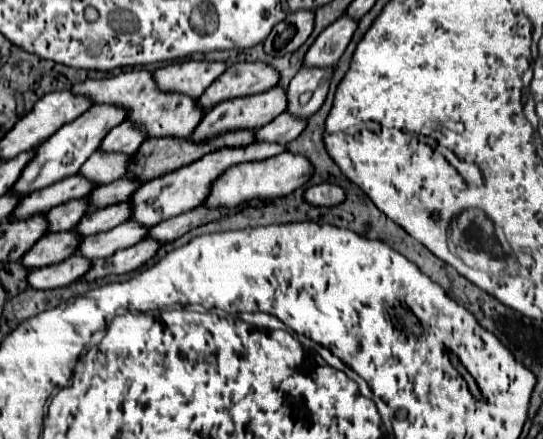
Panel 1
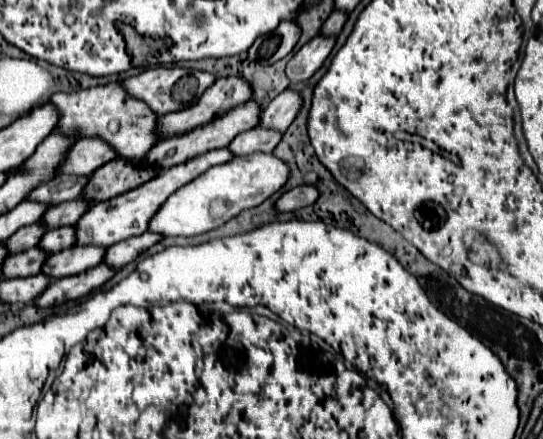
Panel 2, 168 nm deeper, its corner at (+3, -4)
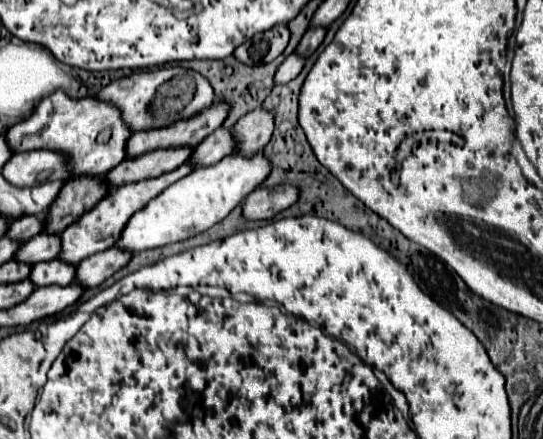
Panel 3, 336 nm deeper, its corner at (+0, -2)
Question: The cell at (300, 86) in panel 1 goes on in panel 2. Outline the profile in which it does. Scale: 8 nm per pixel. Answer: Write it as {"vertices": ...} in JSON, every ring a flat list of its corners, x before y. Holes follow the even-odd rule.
{"vertices":[[286,89,284,93,276,95,274,101,264,109,260,117,260,127,282,131,292,125,296,115,302,109,302,95,296,89]]}

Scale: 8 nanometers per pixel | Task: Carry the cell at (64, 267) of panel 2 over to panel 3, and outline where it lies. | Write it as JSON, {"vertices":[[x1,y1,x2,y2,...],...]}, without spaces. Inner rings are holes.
{"vertices":[[59,259,35,263,29,273,29,281,35,287,49,287,49,285,69,285,73,283,75,267,67,267,65,263,59,263]]}

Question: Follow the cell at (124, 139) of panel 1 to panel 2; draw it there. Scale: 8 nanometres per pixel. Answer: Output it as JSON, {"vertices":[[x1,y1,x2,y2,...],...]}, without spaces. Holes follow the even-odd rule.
{"vertices":[[84,137,78,139,68,151,68,157,60,167,60,173,92,175,92,169,98,169,116,157,118,155,114,147,102,141,100,137]]}

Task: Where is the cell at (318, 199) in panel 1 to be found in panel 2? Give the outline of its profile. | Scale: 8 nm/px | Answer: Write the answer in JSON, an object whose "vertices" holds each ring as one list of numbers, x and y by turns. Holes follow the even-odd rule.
{"vertices":[[300,185,300,187,294,187,292,191,286,191,278,203,276,203,276,209,278,211,294,211,294,209,302,209,302,207,308,207,312,205,314,201,318,201,320,197,320,191,312,185]]}

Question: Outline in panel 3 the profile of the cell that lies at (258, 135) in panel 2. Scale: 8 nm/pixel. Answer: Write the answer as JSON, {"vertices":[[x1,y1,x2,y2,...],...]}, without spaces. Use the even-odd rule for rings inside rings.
{"vertices":[[219,127,217,131,213,131,211,135,207,135,207,139,203,139,203,143,199,143,197,147,193,147,193,153,191,153,191,157,187,161,195,169,199,169,199,167,215,165,223,157,231,155,231,135,227,135,227,131,229,129]]}

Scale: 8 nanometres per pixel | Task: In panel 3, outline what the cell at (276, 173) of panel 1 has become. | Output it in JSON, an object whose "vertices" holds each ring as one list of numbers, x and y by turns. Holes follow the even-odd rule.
{"vertices":[[259,153,255,159,239,159,239,155,229,155,211,167,191,171,161,191,141,211,137,211,123,227,113,247,127,253,139,253,203,233,215,223,223,221,231,209,235,209,245,199,245,195,249,195,249,191,257,189,259,183,267,177,269,169,271,167,267,167,267,159,263,159,263,153]]}

